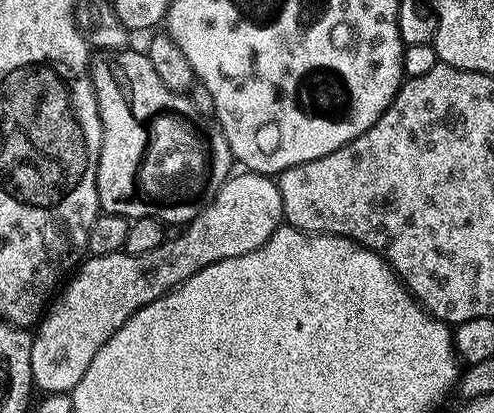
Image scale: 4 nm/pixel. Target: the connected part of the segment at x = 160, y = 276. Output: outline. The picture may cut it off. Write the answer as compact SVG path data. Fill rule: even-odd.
M236 172L220 185L218 192L208 201L208 205L202 208L202 212L198 212L198 216L194 216L194 220L177 233L181 233L177 238L169 237L158 248L154 248L154 252L121 252L85 257L59 291L60 299L57 302L55 299L47 307L32 334L30 368L35 389L46 394L68 394L78 384L78 380L86 376L86 368L90 360L94 360L98 348L102 348L102 344L106 344L106 340L110 340L110 336L114 336L114 332L118 332L118 328L122 328L122 324L126 324L126 320L130 320L130 316L134 316L138 308L158 300L169 290L175 290L187 278L218 260L254 252L259 246L266 244L270 236L274 236L274 232L283 222L284 209L279 185L266 174Z

